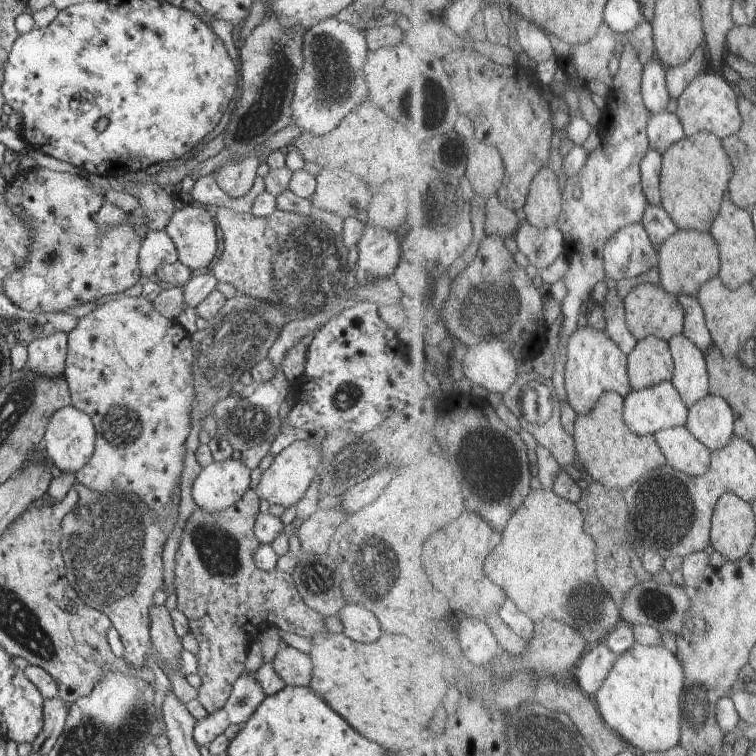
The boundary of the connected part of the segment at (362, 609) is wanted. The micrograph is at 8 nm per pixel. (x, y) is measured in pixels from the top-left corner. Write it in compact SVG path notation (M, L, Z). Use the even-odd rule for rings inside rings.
M364 602L361 604L346 603L338 614L343 625L343 633L356 642L373 643L384 637L378 618Z

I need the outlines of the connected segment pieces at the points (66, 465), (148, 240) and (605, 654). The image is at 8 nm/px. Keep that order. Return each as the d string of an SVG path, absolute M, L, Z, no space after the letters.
M71 404L58 409L47 422L44 435L46 446L45 456L49 463L62 473L74 473L82 470L90 462L96 448L96 429L92 419L83 410L78 410Z
M165 230L149 232L142 241L138 254L138 266L144 281L157 272L160 264L172 264L178 260L175 244Z
M606 640L591 647L573 671L581 688L596 696L612 674L620 657L621 655L614 652L614 648Z

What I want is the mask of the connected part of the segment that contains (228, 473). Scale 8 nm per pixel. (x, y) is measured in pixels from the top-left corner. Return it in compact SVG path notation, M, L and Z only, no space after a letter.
M242 459L214 461L202 468L192 486L192 496L200 510L218 514L236 506L250 488L250 468Z

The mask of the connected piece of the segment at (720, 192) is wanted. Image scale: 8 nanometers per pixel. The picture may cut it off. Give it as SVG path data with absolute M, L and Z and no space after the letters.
M710 131L688 136L682 142L674 144L665 154L663 206L681 229L712 232L735 173L736 165L726 150L725 138Z

